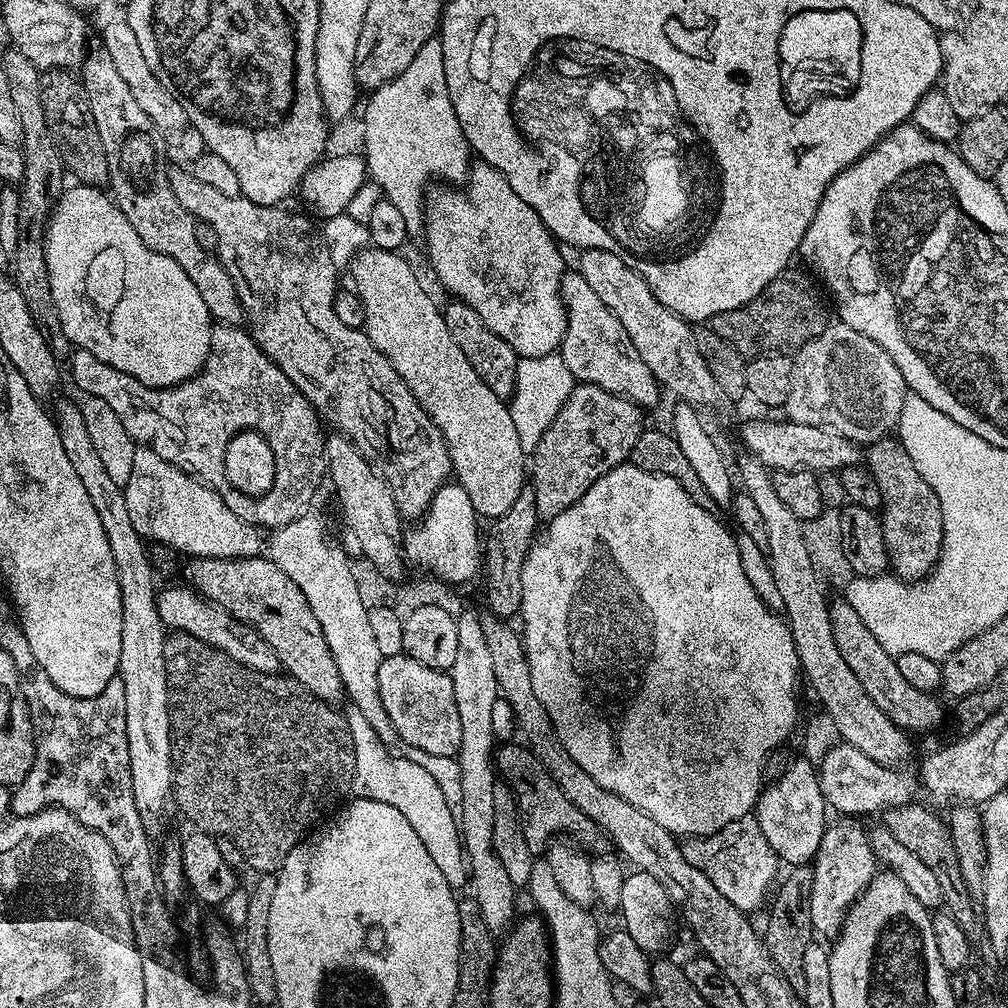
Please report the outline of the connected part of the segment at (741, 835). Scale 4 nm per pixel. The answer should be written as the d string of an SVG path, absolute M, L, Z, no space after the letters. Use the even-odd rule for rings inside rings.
M749 814L741 820L735 820L726 825L722 830L718 830L709 836L690 836L680 844L682 858L690 862L732 904L742 913L752 914L755 908L760 908L764 904L764 899L769 899L768 887L772 883L775 885L776 867L778 861L774 850L770 850L770 842L766 842L766 837L762 835L762 826L758 826L755 815Z

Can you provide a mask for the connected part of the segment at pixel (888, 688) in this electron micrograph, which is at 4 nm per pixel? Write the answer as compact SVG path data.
M847 602L833 603L828 609L830 622L834 630L834 642L838 642L838 650L842 650L842 658L846 658L846 666L854 670L854 675L858 677L858 682L862 682L862 690L874 698L874 706L882 710L882 714L889 716L899 728L907 730L909 733L928 732L931 728L936 728L944 720L944 708L935 699L935 695L927 692L914 690L902 674L898 674L896 657L891 656L886 650L882 650L882 645L878 643L878 638L866 630L866 622L858 618L854 606Z

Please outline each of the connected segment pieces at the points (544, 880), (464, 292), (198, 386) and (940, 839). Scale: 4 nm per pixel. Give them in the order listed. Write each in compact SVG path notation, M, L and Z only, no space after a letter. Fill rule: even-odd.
M537 859L531 868L531 878L528 883L530 896L538 908L539 915L543 918L549 931L550 944L564 944L564 968L572 968L572 992L584 992L584 988L597 988L602 986L602 991L610 994L616 992L611 976L602 966L600 954L601 932L590 916L589 909L578 906L560 890L553 871L545 859Z
M476 162L471 165L466 180L469 184L465 192L460 189L460 186L436 186L440 188L433 187L427 193L424 202L422 241L424 240L425 246L428 247L428 260L432 263L433 274L440 279L440 284L449 292L449 297L461 300L463 304L470 306L474 310L474 314L478 314L478 318L482 318L482 322L494 334L498 334L498 338L510 342L517 357L538 358L556 352L566 334L566 310L564 309L564 299L560 296L560 283L564 280L566 262L560 253L560 244L556 237L550 234L550 230L542 222L542 218L538 218L536 211L525 202L523 195L519 191L516 193L517 189L508 184L506 178L498 170L494 170L489 164Z
M217 323L212 329L210 354L204 367L200 369L197 376L191 376L189 380L185 380L183 384L177 384L175 388L147 388L142 382L130 378L130 374L126 374L122 370L114 370L114 366L106 366L106 362L98 362L98 358L94 358L94 354L90 354L81 348L76 348L70 356L72 380L81 388L81 393L84 396L102 398L102 402L106 402L110 406L110 410L114 410L114 414L118 414L122 426L126 426L126 434L130 434L130 438L135 440L137 445L152 448L162 458L175 464L182 471L191 474L199 481L203 481L221 496L225 506L232 510L239 519L244 519L246 523L259 526L264 530L265 528L275 530L294 522L294 518L298 518L303 512L309 511L311 504L308 503L315 498L316 487L319 486L320 479L323 481L326 476L324 458L326 436L325 433L320 433L322 420L312 403L296 389L294 382L290 382L290 378L286 378L286 374L282 374L280 367L257 346L251 335L245 329L243 332L242 329L243 327L235 324Z
M909 802L895 809L885 809L882 814L882 824L890 830L894 838L898 840L906 850L913 851L915 855L929 867L930 871L941 882L944 896L944 906L948 914L955 918L968 938L974 942L983 937L984 928L982 920L973 904L972 894L968 891L968 884L965 883L961 874L961 867L958 865L957 851L954 850L952 835L949 834L947 823L941 820L926 807Z

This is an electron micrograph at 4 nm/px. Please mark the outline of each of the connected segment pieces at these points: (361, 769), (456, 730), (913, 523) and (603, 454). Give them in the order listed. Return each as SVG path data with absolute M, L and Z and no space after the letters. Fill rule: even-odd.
M363 722L349 723L348 729L352 735L352 741L356 749L356 778L354 781L354 792L357 797L378 802L386 802L386 806L394 806L406 817L406 822L414 826L418 838L422 838L422 846L426 846L430 858L438 870L442 870L442 878L454 890L469 883L468 866L464 855L464 845L460 842L460 825L458 816L451 812L442 796L442 791L430 774L421 766L410 762L402 754L390 752L389 745L380 740L377 733L370 725Z
M403 654L386 656L378 666L378 694L397 737L405 745L426 750L428 754L450 757L460 751L462 726L459 725L458 706L454 706L454 686L448 672L422 666L422 662L414 662L414 658Z
M885 438L877 440L875 444L871 445L866 452L866 467L872 473L874 487L880 492L882 511L879 513L879 518L882 534L886 538L886 550L891 571L900 579L909 582L923 580L936 567L940 560L940 551L944 549L942 510L934 490L918 474L914 462L910 462L910 454L906 454L899 439Z
M577 383L530 454L530 487L540 517L562 514L562 510L574 506L602 474L625 463L632 455L634 442L638 442L646 430L643 415L639 404L610 394L602 390L602 386Z

